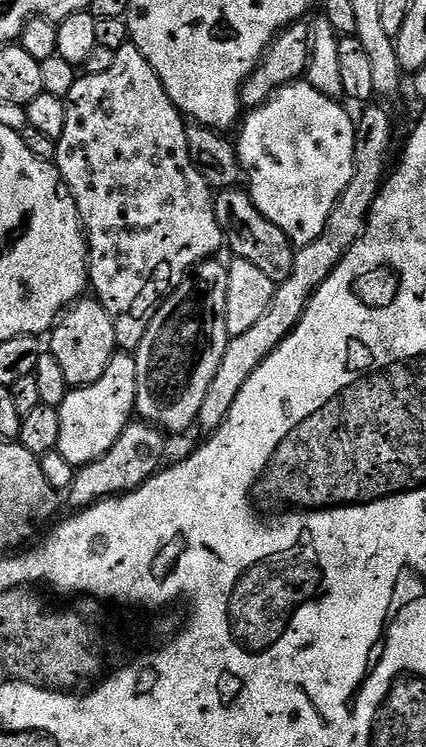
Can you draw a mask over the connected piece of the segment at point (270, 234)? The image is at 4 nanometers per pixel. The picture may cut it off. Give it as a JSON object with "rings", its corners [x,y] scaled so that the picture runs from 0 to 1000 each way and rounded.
{"rings":[[[516,254],[505,258],[502,266],[512,303],[521,303],[526,309],[533,336],[545,336],[542,341],[552,347],[575,348],[589,351],[594,356],[606,356],[606,361],[620,363],[624,372],[634,372],[648,380],[671,378],[671,372],[681,372],[690,361],[697,339],[697,333],[676,323],[671,313],[662,313],[662,308],[653,308],[653,303],[634,297],[634,292],[613,286],[580,256]]]}

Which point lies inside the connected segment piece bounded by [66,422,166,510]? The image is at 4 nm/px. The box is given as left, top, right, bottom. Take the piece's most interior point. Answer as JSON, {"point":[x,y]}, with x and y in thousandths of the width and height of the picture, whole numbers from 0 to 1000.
{"point":[326,606]}

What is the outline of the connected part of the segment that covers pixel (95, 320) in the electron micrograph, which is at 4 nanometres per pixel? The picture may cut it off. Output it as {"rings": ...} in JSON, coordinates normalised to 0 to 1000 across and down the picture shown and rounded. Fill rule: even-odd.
{"rings":[[[190,399],[167,408],[134,427],[120,440],[120,450],[122,477],[136,479],[136,490],[146,490],[146,501],[155,501],[155,511],[169,519],[200,519],[204,514],[230,511],[230,506],[249,501],[258,479],[277,470],[268,452],[268,431],[258,431],[258,420],[249,420],[249,415],[223,399]]]}

